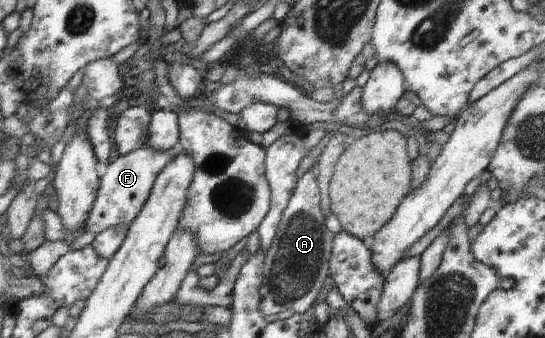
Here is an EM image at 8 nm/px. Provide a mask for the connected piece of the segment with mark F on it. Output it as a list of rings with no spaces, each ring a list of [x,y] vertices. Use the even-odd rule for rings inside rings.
[[[145,145],[129,154],[121,154],[113,163],[108,163],[105,175],[100,178],[97,199],[91,205],[83,233],[89,232],[97,236],[109,227],[131,224],[143,209],[157,174],[179,152],[176,149],[162,152]]]

